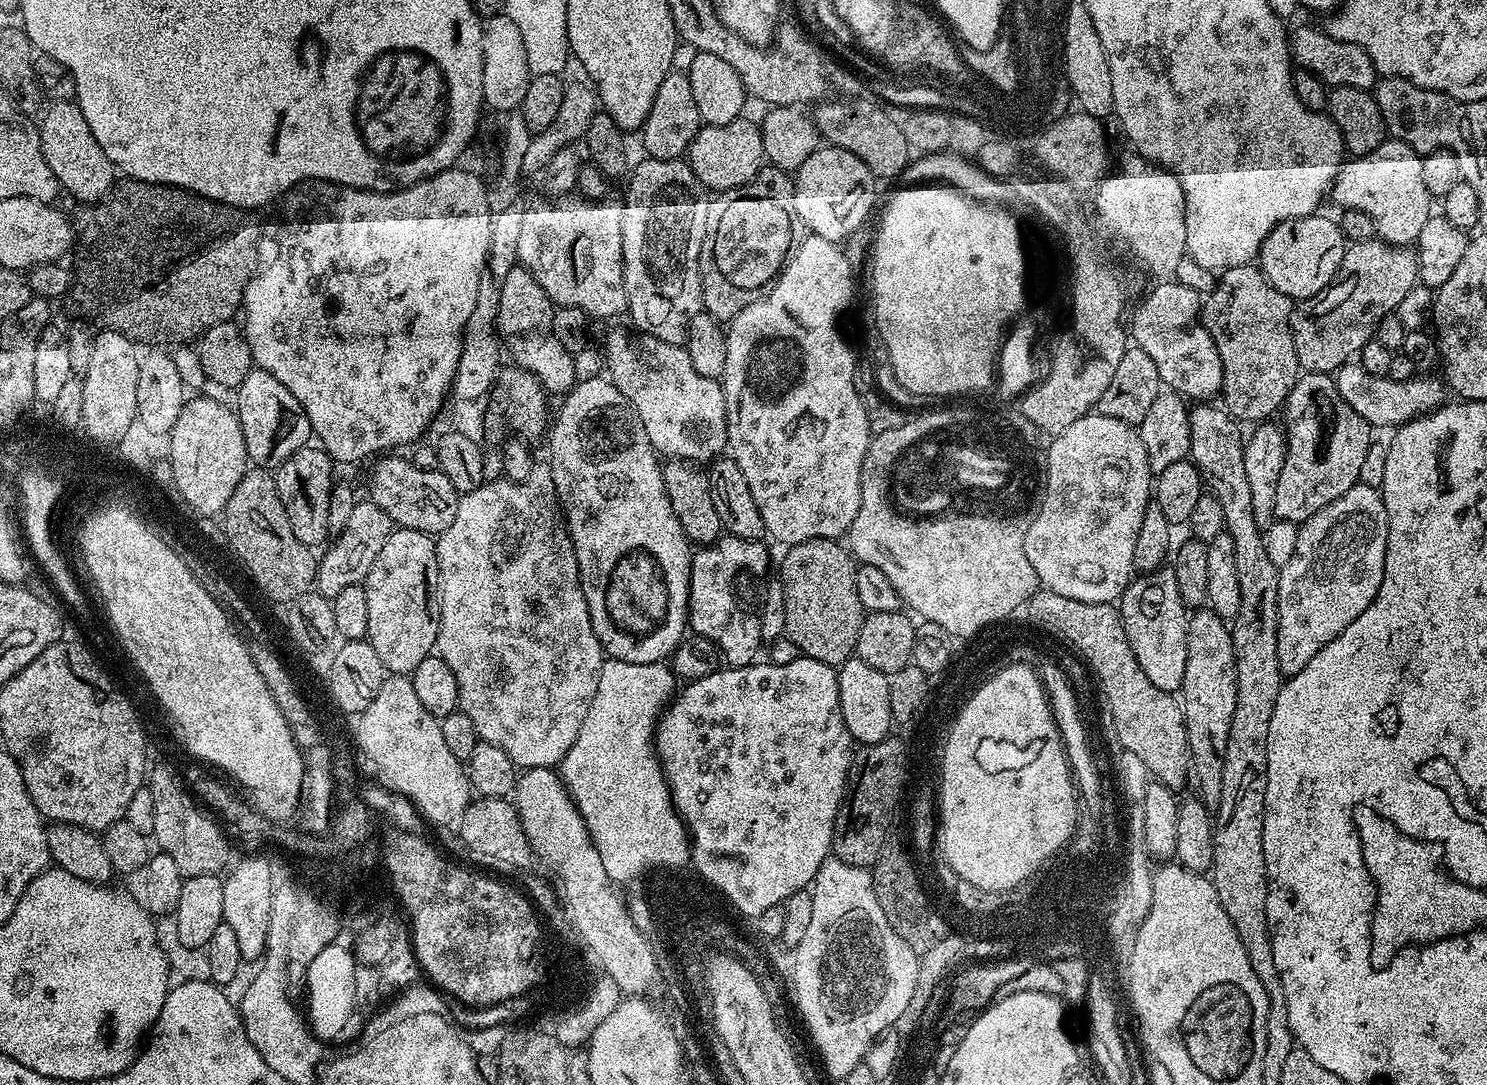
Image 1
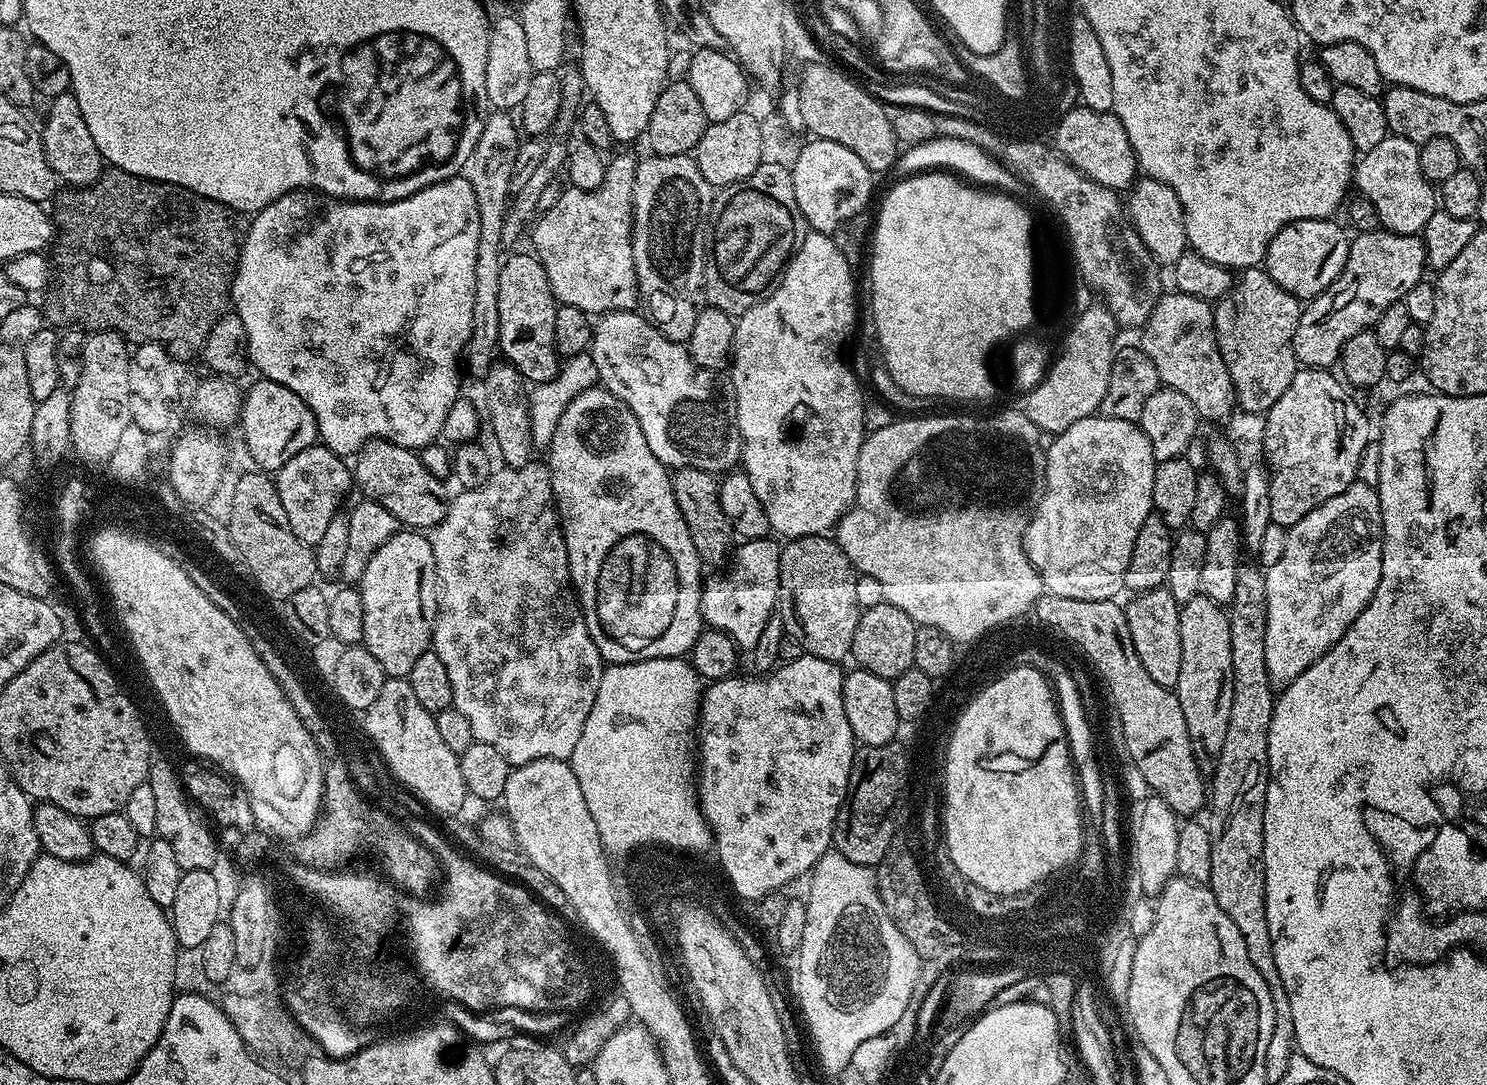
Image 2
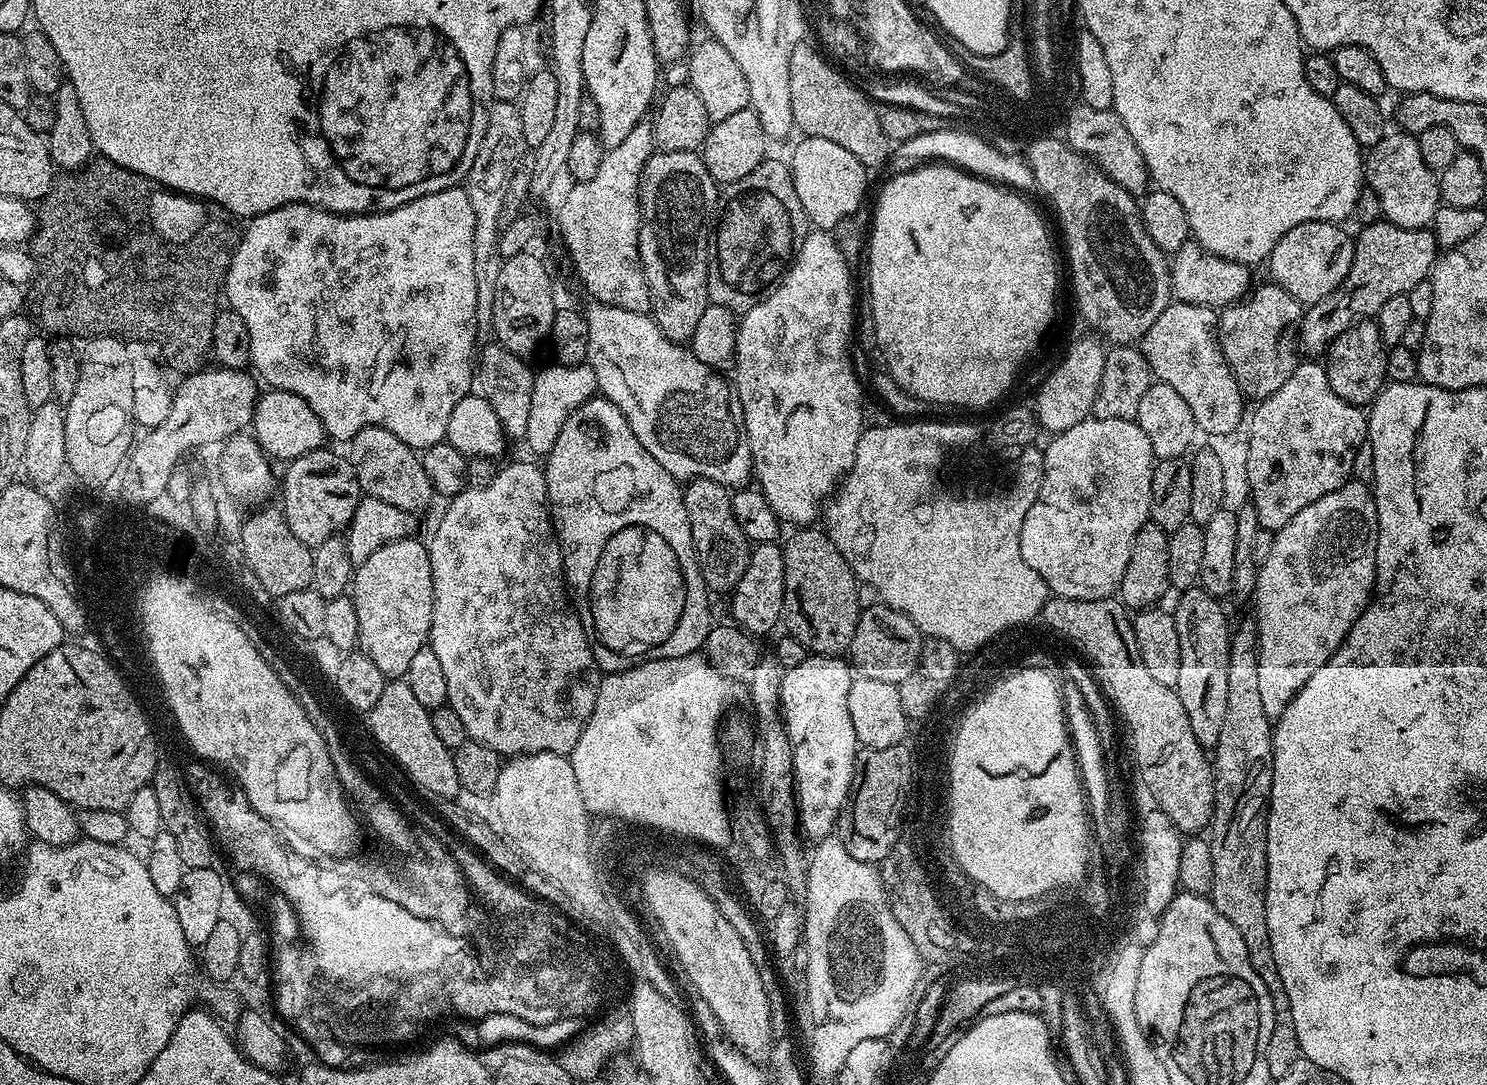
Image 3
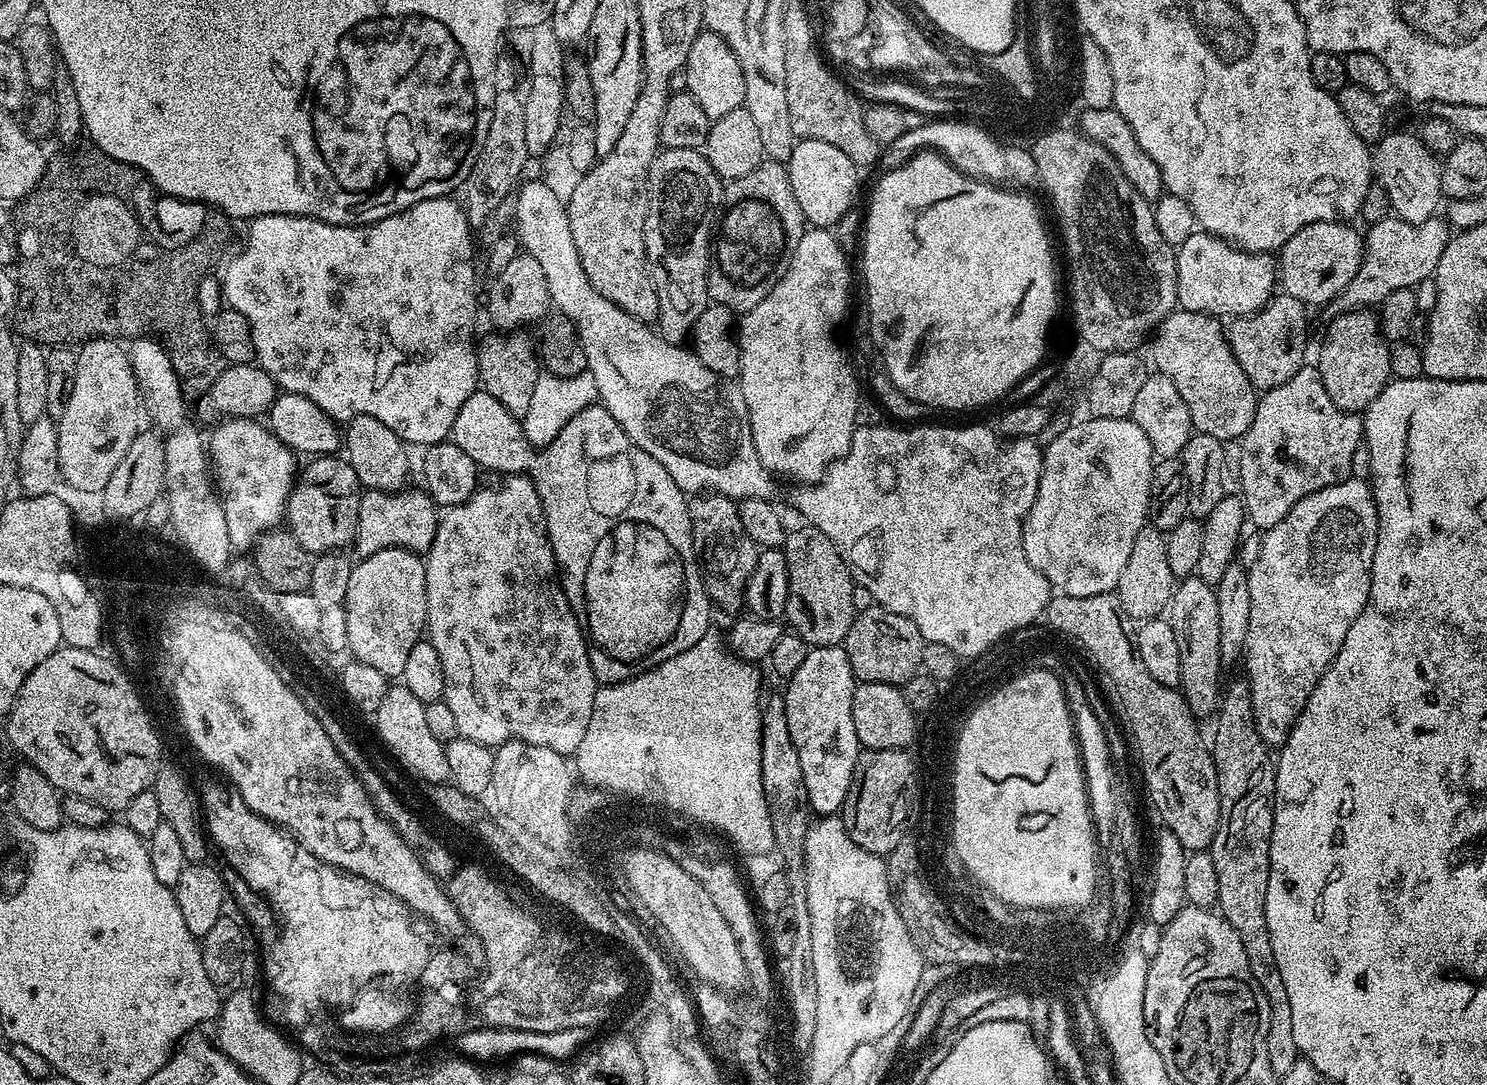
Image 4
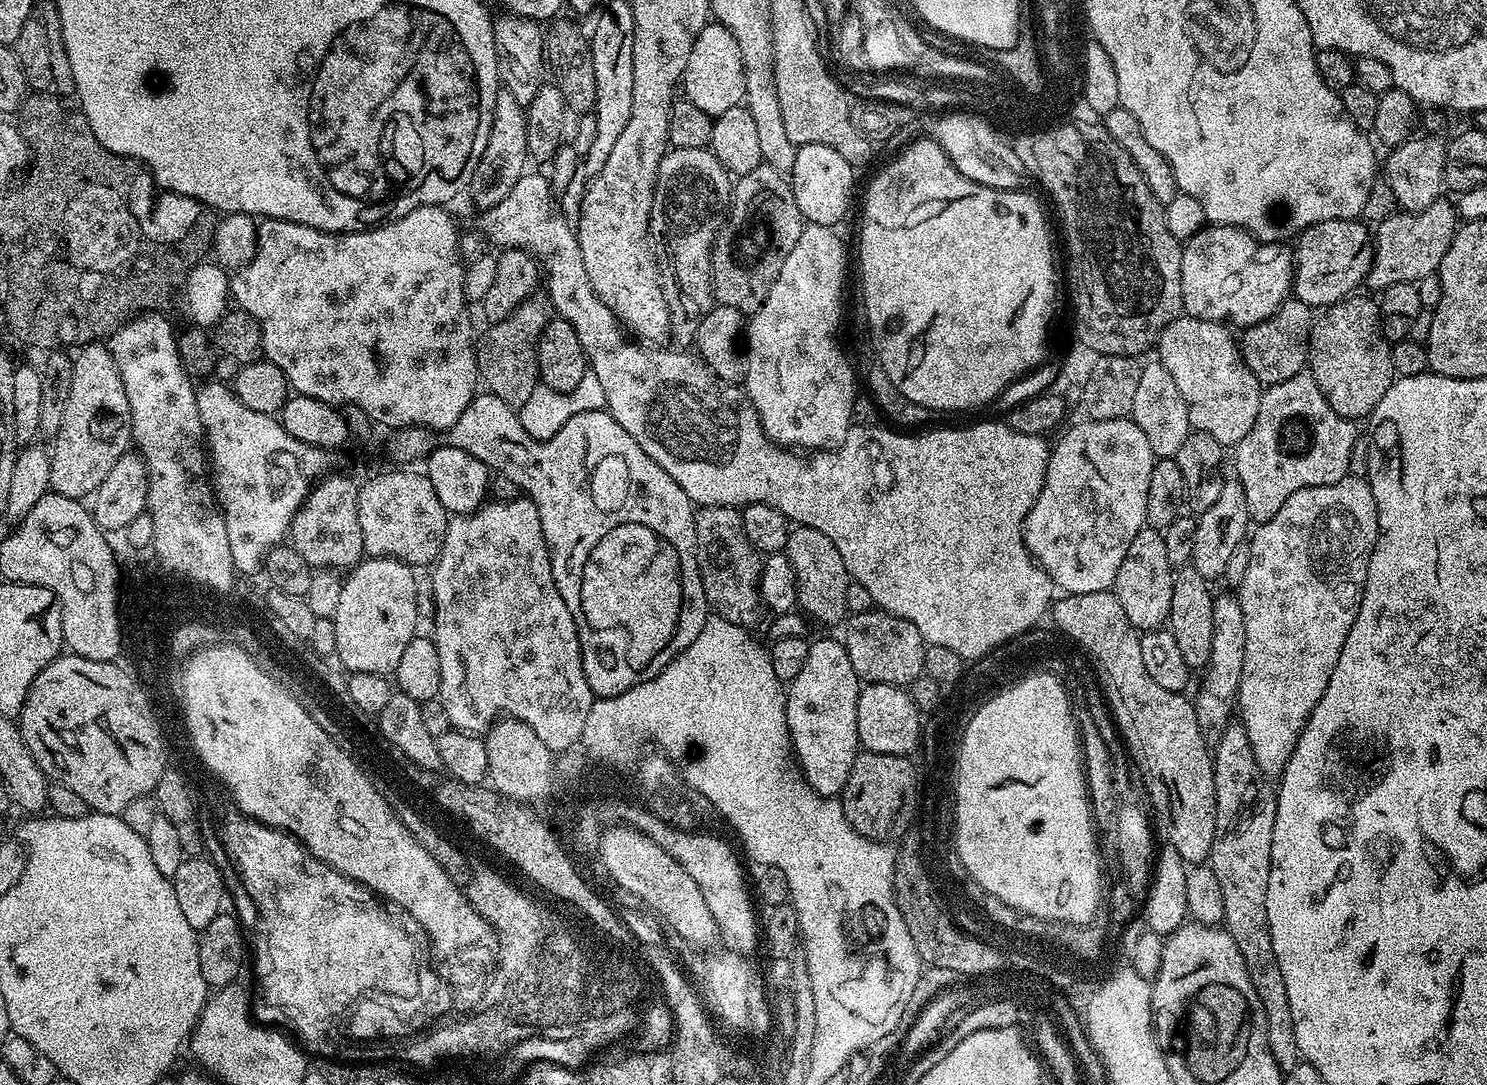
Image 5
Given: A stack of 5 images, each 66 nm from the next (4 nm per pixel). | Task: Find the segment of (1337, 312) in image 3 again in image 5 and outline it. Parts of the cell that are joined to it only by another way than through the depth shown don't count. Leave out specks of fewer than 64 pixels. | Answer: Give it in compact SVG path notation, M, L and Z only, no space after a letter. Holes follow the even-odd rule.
M1451 199L1436 200L1421 212L1397 210L1393 216L1375 225L1372 268L1368 271L1367 287L1383 290L1398 282L1416 284L1426 278L1426 274L1439 272L1457 227L1456 205Z

